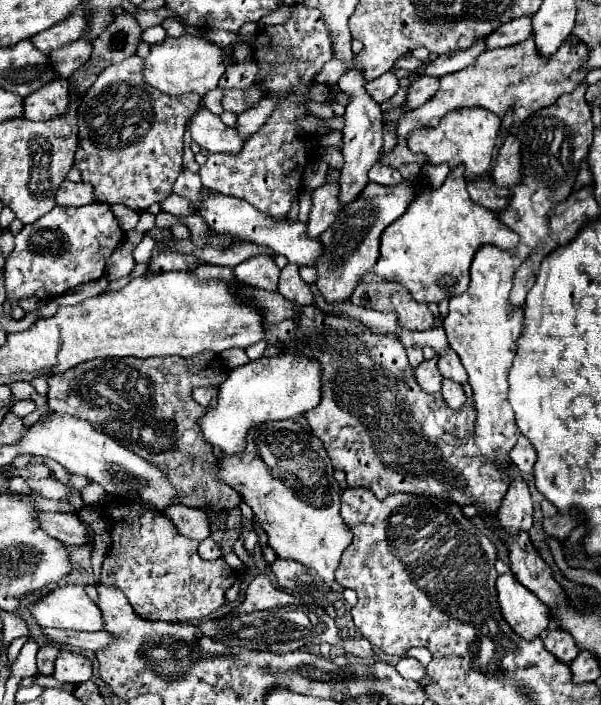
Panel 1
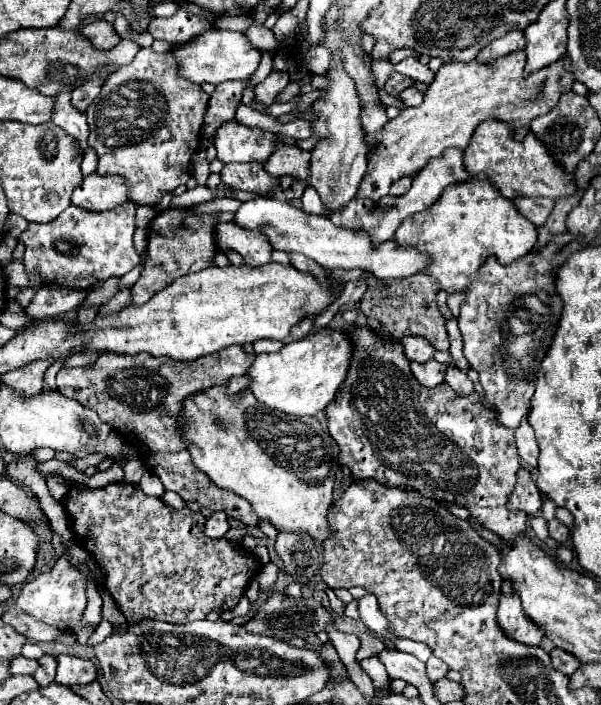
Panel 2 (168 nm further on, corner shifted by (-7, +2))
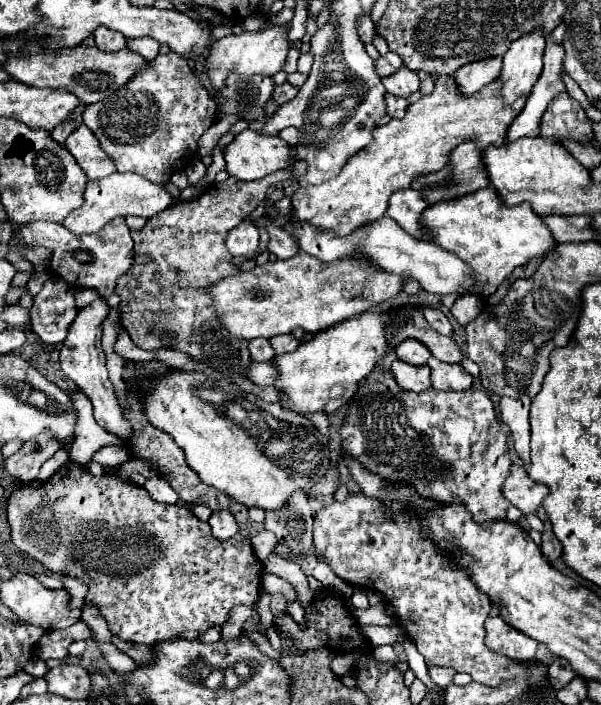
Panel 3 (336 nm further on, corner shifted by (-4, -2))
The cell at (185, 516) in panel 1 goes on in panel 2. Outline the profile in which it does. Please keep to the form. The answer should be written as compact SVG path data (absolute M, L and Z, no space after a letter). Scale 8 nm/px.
M212 512L210 518L206 518L206 524L204 524L204 534L208 538L222 538L228 530L228 516L224 512Z

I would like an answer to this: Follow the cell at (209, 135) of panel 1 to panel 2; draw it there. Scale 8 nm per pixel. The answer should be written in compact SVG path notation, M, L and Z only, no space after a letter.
M234 120L224 122L214 136L218 160L230 162L266 162L274 152L274 134L246 128Z

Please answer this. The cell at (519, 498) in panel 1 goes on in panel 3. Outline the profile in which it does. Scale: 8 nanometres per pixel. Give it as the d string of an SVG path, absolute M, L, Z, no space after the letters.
M513 464L511 474L503 486L503 494L523 514L529 514L537 512L537 508L541 506L541 500L547 496L547 486L533 482L523 466Z

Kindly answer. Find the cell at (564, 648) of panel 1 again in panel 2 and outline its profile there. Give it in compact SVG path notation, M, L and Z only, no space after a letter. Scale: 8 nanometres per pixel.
M554 648L550 652L550 658L552 658L552 666L566 676L576 672L578 666L580 666L580 660L576 656L570 656L566 650L560 650L560 648Z

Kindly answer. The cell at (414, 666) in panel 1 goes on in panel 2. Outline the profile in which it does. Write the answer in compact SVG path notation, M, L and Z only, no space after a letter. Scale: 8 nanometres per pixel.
M432 656L432 658L426 662L426 674L428 674L428 678L430 678L432 682L436 682L436 680L444 678L444 676L446 676L446 672L448 672L448 666L446 666L440 658Z

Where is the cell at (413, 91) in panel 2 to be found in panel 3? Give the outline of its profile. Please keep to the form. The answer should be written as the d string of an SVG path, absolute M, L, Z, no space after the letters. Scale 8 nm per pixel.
M385 94L385 112L391 118L401 118L405 114L407 104L409 102L405 98L399 98L399 96L393 96L393 94Z

